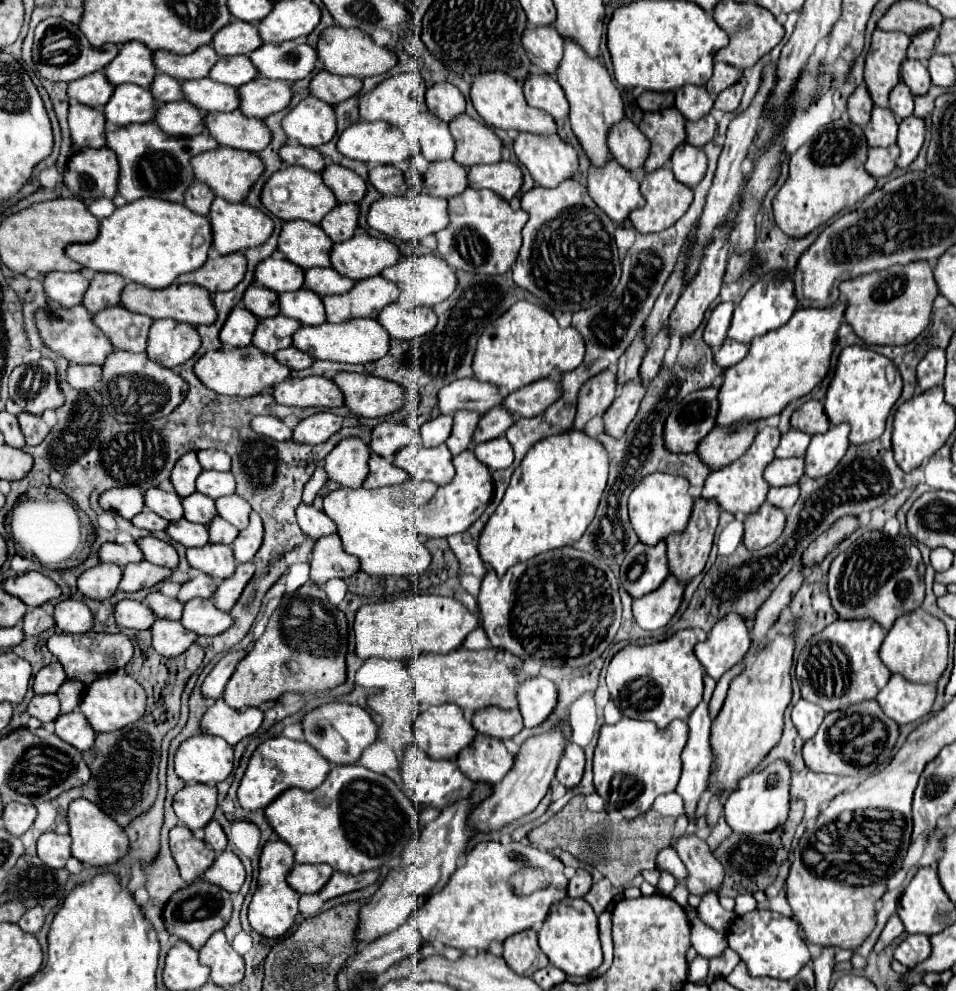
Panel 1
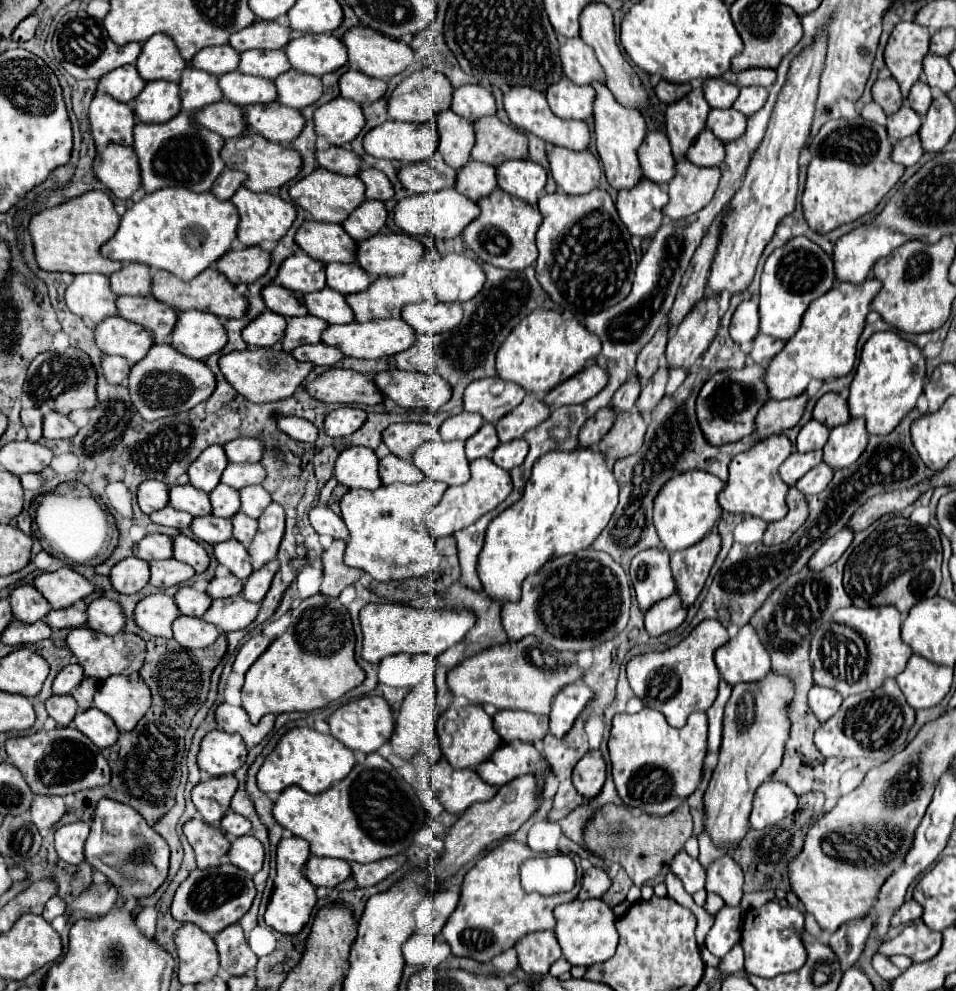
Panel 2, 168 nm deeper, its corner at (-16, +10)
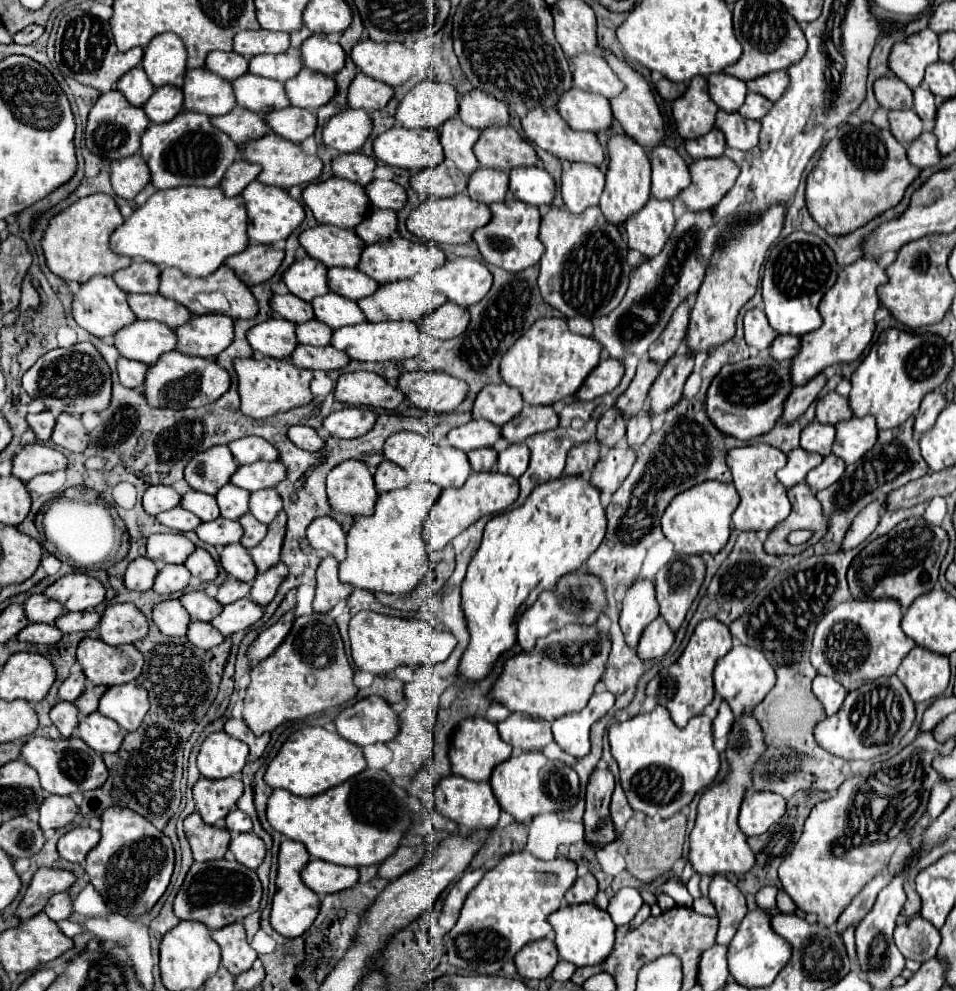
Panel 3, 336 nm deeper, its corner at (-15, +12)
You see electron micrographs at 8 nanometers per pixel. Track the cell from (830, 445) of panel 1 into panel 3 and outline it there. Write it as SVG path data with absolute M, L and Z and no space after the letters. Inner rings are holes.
M873 416L857 418L835 424L837 436L833 442L833 454L843 458L845 464L853 464L859 460L867 450L873 448L877 440L877 426Z

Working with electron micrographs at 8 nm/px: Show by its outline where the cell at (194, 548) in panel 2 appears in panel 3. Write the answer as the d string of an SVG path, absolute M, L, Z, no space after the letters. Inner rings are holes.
M195 548L191 552L191 556L187 558L185 566L189 568L189 572L199 578L201 582L211 582L215 576L217 576L217 564L215 560L211 558L211 554L203 548Z

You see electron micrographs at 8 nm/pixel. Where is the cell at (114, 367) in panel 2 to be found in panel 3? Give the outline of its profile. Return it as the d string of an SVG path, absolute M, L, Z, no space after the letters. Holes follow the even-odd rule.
M119 358L117 362L117 374L123 386L127 388L137 388L143 384L143 376L145 376L147 366L143 362L137 360L127 360L127 358Z

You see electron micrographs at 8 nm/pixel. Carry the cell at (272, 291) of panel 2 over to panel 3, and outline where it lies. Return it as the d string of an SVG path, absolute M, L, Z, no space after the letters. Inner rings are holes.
M275 294L269 304L271 304L271 310L277 316L281 316L281 318L293 322L293 324L301 324L301 322L307 322L307 320L315 318L311 304L297 298L295 294L283 294L283 296Z

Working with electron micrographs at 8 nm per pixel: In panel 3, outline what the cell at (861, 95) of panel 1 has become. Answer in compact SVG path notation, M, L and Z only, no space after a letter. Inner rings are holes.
M893 74L875 80L873 90L875 90L877 102L879 102L883 108L887 108L887 110L907 110L907 108L913 106L911 88L909 88L907 84L903 84L903 82L901 82L897 76L893 76Z

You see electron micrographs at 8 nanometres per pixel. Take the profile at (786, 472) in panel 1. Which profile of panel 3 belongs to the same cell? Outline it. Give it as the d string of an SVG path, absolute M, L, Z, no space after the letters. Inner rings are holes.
M795 448L787 454L787 464L777 472L777 478L779 482L785 486L785 488L791 488L799 482L805 480L807 472L813 470L815 466L819 466L823 462L823 456L817 454L817 452L807 452L803 448Z

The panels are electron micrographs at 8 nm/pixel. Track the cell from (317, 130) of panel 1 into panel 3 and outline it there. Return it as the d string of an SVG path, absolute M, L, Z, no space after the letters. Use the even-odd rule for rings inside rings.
M347 108L329 118L323 126L323 142L337 152L359 152L371 134L371 118L367 110Z

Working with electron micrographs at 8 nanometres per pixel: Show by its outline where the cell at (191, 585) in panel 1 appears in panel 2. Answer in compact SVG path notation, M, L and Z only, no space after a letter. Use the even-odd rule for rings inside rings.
M228 574L228 576L216 576L210 584L208 584L208 590L206 590L206 594L210 596L210 598L228 598L228 596L236 596L236 594L240 594L242 592L242 588L244 588L244 584L242 584L242 580L240 578L236 578L234 574Z

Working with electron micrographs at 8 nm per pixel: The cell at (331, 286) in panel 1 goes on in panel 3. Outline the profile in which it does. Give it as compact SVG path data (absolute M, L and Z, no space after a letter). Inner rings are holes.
M341 266L329 268L327 284L333 292L349 300L371 296L371 292L375 292L375 286L379 286L375 280L371 280L367 274L359 272L357 268L341 268Z

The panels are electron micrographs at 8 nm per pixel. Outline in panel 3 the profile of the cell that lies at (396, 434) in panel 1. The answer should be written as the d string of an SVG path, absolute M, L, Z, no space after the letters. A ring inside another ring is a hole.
M401 430L401 432L391 434L385 440L383 454L385 454L387 460L393 460L395 464L407 468L411 464L413 456L417 454L417 450L423 446L423 442L425 442L425 436L423 434Z

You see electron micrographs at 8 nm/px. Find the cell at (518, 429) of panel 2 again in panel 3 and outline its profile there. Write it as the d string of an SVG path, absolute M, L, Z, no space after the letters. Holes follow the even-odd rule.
M525 404L523 410L511 418L507 424L501 426L501 434L507 442L517 444L523 442L527 436L553 430L559 424L559 418L551 406L529 406Z

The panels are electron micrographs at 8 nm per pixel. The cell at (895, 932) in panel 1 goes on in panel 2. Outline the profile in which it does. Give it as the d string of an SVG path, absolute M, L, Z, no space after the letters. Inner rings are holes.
M914 900L906 902L902 908L900 908L900 918L902 918L902 924L906 922L912 922L912 920L918 920L922 916L922 906L916 904Z

